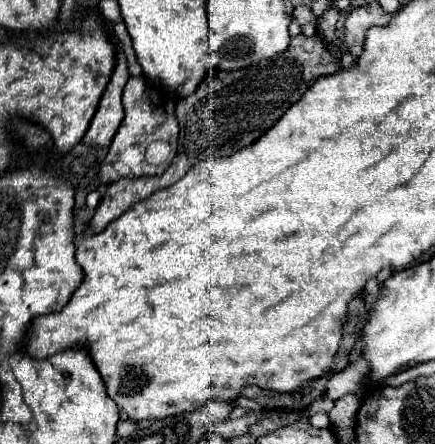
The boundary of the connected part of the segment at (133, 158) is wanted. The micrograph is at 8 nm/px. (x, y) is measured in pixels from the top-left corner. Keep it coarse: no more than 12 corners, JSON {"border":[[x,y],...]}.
{"border":[[144,76],[124,86],[124,120],[98,168],[98,182],[158,176],[150,142],[178,144],[174,96]]}

